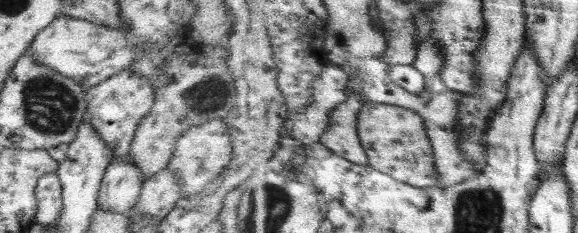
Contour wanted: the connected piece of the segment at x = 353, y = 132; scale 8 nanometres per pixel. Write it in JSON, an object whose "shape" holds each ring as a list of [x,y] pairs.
{"shape":[[[354,65],[342,69],[350,75],[351,88],[348,86],[347,101],[341,102],[332,113],[330,119],[332,126],[329,126],[321,141],[339,155],[355,163],[367,165],[370,163],[370,157],[362,144],[358,121],[368,97],[357,89],[357,73]]]}

